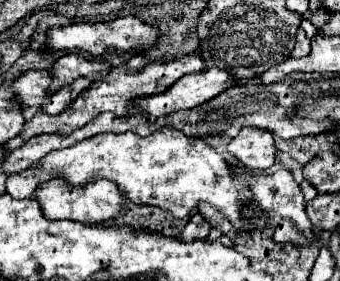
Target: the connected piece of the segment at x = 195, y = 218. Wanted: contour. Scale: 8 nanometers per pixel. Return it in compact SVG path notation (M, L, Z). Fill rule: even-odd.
M193 213L189 223L185 225L185 229L181 233L181 239L183 241L197 241L197 239L203 241L203 239L207 239L209 229L211 229L211 225L203 219L203 215L201 213Z

